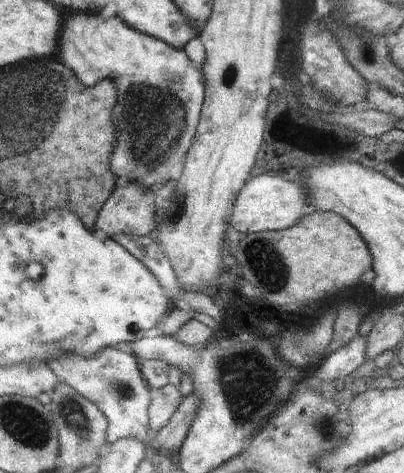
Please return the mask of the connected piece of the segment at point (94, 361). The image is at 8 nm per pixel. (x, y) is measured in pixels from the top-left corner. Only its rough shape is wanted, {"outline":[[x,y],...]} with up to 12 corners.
{"outline":[[115,346],[47,361],[106,416],[106,439],[145,443],[153,390]]}

